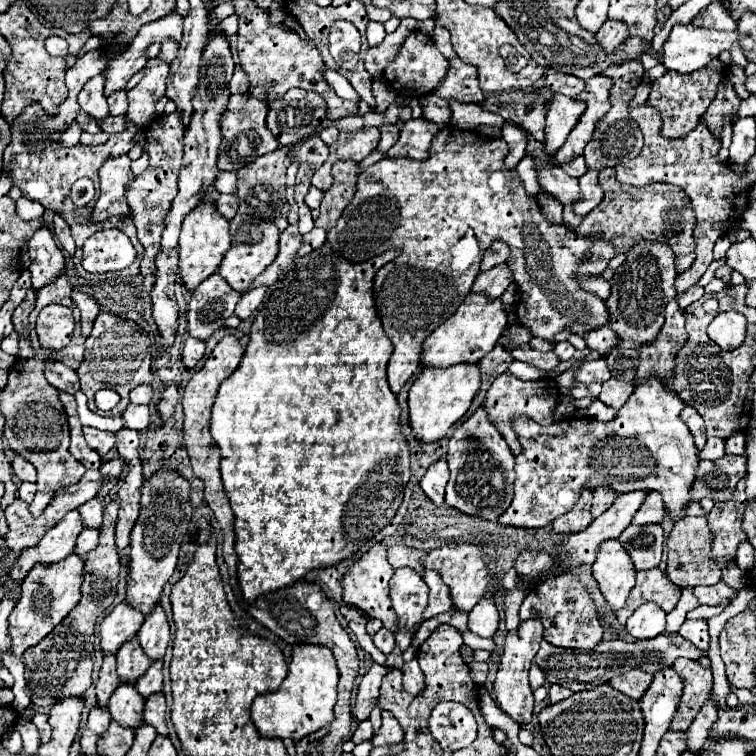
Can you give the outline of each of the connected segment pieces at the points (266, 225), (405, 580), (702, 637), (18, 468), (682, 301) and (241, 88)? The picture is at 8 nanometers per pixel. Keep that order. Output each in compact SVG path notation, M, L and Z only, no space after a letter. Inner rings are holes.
M236 214L230 220L230 234L232 234L232 248L226 252L218 272L234 290L244 292L254 282L254 278L260 272L264 272L264 268L268 264L274 262L274 258L278 254L280 230L272 222L264 222L264 220L248 216L248 214Z
M394 570L390 580L390 600L398 614L400 626L416 626L422 620L422 612L428 604L428 586L416 570Z
M686 620L678 630L680 636L690 640L698 650L708 650L708 624L706 620Z
M14 456L14 460L12 460L12 470L14 470L14 474L24 482L36 482L36 468L30 464L30 462L26 462L22 456Z
M692 286L688 292L676 296L676 300L678 300L678 304L680 304L682 308L688 308L690 304L694 304L694 302L696 302L698 298L702 298L702 296L704 296L704 290L702 290L700 286Z
M240 68L234 70L234 76L232 76L228 88L230 88L232 94L236 94L236 92L246 94L246 92L248 92L248 76L244 74L244 70L240 70Z

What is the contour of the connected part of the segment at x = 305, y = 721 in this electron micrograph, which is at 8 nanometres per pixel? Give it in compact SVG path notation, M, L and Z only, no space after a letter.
M300 644L294 646L288 676L278 686L278 690L262 694L252 704L252 722L258 732L266 738L290 738L298 742L300 738L320 730L332 722L332 708L336 704L336 686L338 686L338 668L334 654L328 648Z

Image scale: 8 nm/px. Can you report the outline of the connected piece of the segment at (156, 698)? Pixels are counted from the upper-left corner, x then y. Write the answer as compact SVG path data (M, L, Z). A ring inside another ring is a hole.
M154 694L152 700L146 700L146 708L144 708L144 722L156 728L156 734L160 736L168 736L168 728L166 728L166 720L164 720L164 694Z

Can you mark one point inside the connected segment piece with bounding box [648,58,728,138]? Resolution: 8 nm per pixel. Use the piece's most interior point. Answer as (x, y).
(681, 98)

